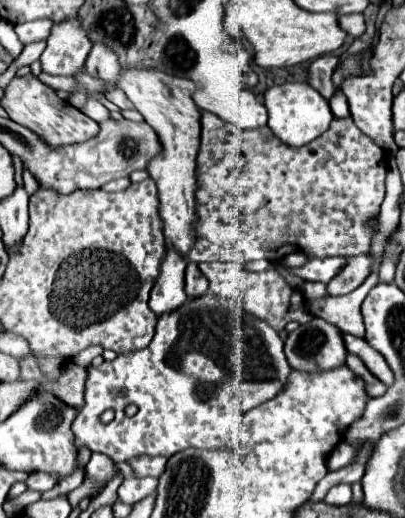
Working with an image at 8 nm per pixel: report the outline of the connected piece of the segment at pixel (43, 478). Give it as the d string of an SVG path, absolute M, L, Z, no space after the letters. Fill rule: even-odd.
M33 472L33 474L29 474L29 478L27 478L27 488L29 488L29 490L45 492L45 490L51 490L57 482L59 482L59 476L57 476L57 474Z

